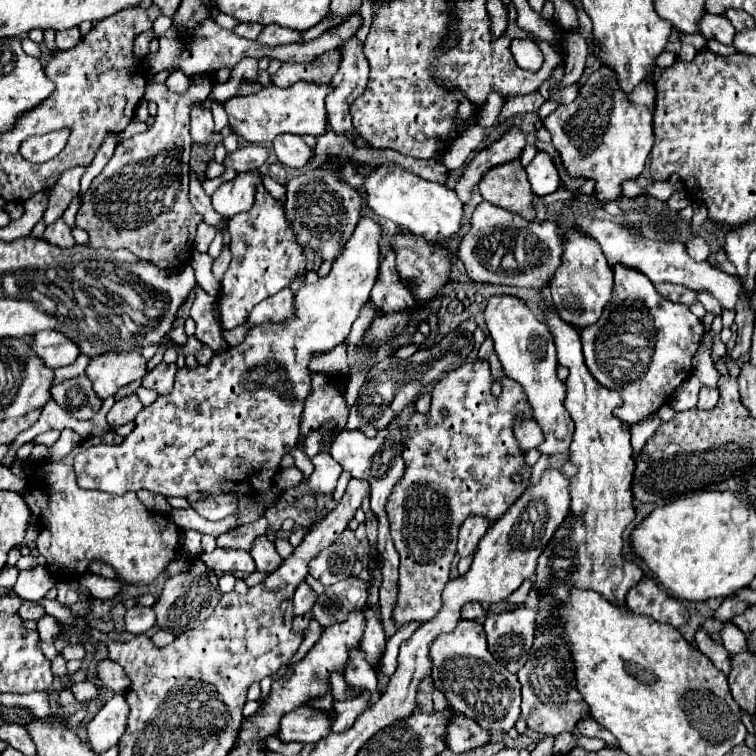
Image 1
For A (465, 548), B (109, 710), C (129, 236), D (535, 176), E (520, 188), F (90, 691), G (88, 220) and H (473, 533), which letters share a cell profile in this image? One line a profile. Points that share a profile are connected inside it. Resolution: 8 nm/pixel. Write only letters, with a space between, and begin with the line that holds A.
A H
B
C G
D
E
F

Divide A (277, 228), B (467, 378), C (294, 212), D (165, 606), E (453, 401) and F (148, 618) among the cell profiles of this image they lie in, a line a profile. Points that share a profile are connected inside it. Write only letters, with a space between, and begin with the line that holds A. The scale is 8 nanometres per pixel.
A
B E
C
D
F

